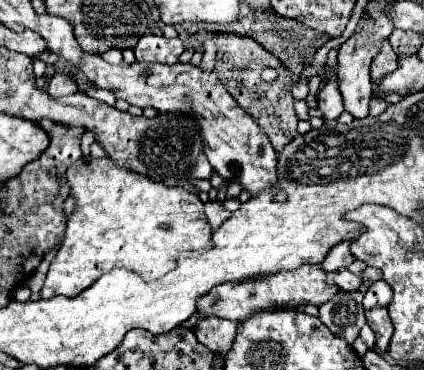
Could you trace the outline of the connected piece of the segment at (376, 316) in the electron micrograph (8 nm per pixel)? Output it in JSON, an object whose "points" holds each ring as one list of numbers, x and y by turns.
{"points":[[373,308,373,310,367,310,365,312,367,316,367,324,371,326,371,330,375,332,377,336,377,342,375,346,385,352,389,348,389,340,393,336,393,324,391,324,391,318,387,314,387,308]]}

